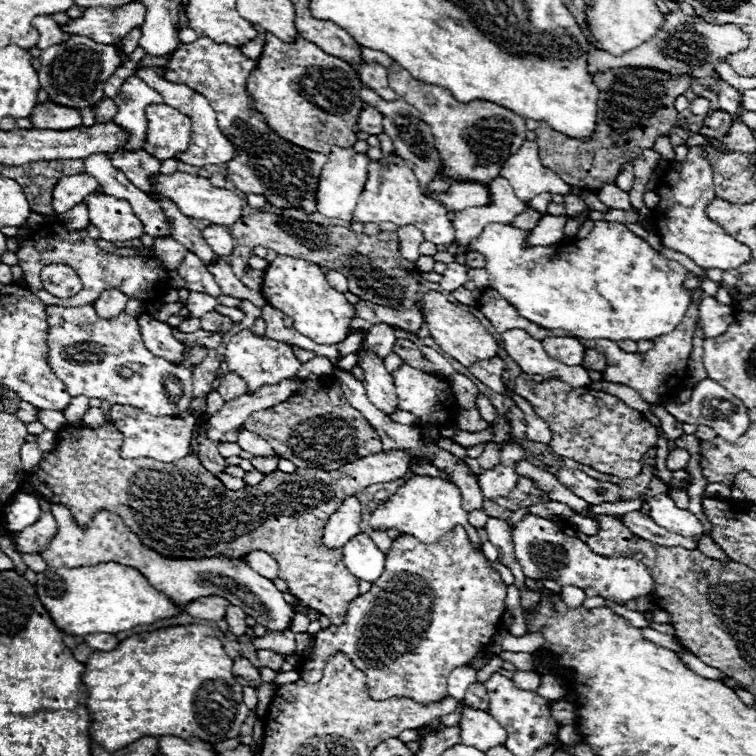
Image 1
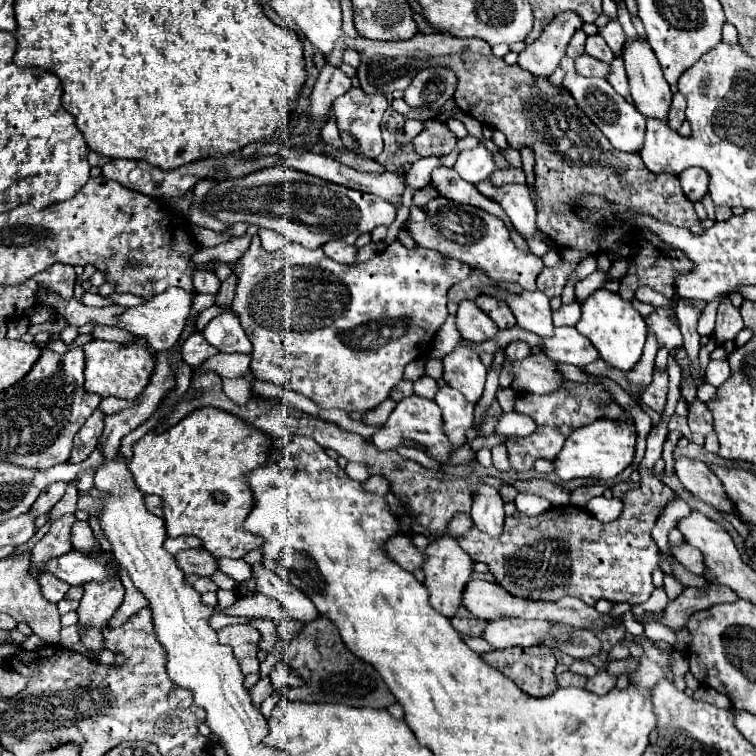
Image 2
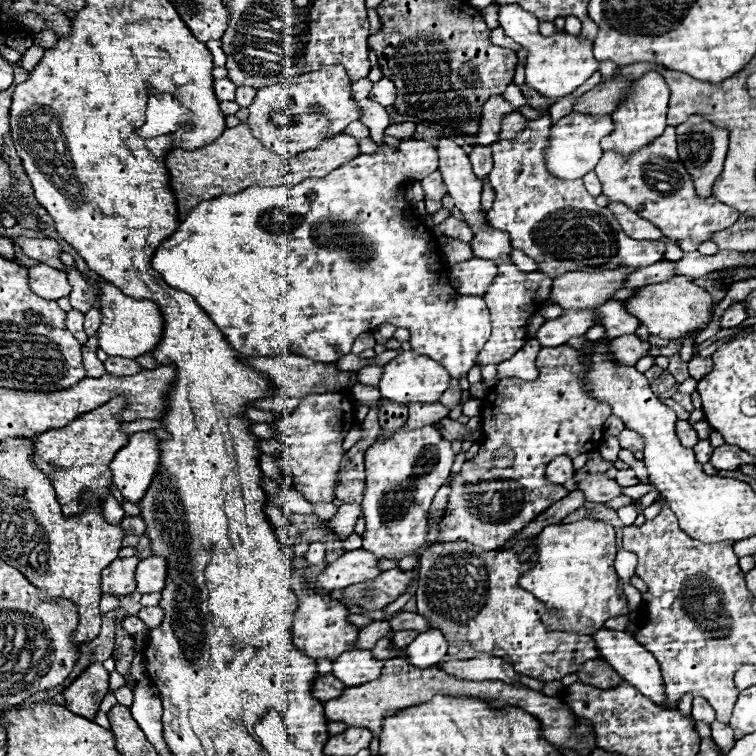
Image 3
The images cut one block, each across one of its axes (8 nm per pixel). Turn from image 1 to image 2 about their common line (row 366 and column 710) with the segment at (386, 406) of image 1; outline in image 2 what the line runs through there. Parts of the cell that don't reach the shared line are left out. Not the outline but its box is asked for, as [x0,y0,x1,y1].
[704,360,730,386]

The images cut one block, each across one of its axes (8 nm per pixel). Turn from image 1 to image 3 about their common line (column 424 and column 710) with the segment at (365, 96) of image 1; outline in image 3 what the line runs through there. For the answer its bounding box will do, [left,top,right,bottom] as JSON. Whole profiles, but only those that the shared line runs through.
[676,116,728,198]

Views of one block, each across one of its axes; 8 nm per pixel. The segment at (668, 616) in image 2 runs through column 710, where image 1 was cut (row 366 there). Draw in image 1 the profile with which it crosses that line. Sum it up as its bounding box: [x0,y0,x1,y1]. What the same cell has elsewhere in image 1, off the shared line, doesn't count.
[582,348,606,372]

